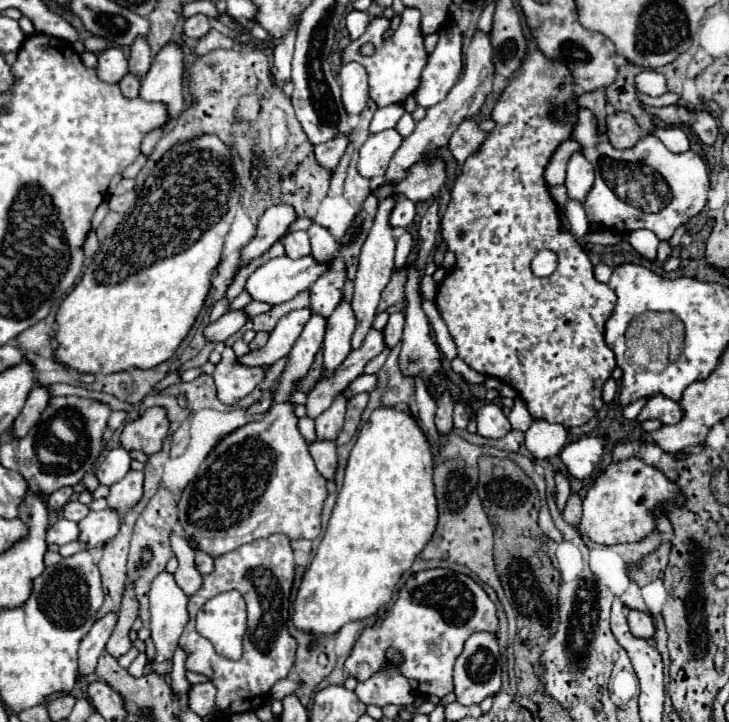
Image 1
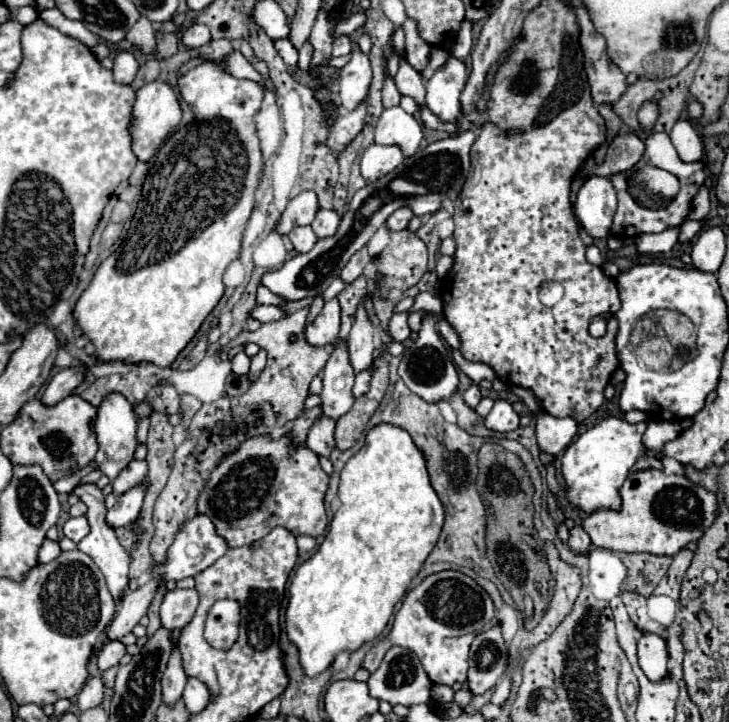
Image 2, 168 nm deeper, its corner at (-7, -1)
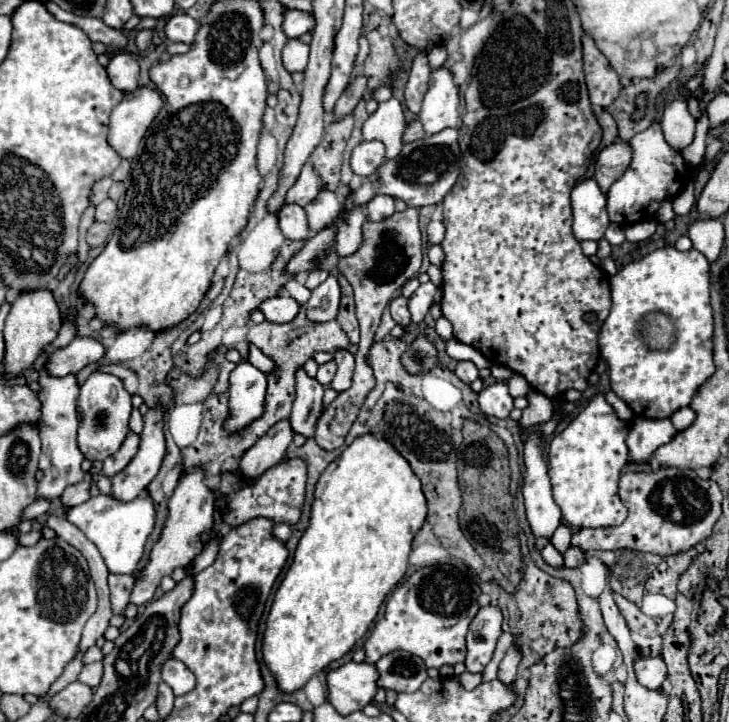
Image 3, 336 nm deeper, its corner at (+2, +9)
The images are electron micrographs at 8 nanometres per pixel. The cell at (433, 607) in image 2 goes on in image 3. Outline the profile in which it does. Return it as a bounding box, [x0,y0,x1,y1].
[365,564,481,668]

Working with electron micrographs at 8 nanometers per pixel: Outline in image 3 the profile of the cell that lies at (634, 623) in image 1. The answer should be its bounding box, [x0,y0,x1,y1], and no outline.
[635,654,667,688]

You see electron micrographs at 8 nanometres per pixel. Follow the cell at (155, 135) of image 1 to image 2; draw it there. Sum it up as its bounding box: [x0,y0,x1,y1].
[128,80,182,162]

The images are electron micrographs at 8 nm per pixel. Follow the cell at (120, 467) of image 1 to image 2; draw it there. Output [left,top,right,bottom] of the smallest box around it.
[94,392,138,480]

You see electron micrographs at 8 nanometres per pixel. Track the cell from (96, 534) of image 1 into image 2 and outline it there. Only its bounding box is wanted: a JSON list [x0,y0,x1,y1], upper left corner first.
[106,482,148,528]

